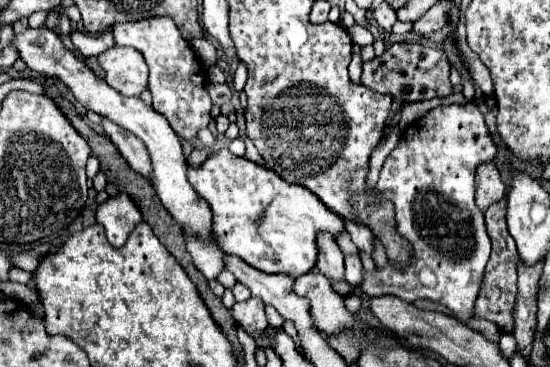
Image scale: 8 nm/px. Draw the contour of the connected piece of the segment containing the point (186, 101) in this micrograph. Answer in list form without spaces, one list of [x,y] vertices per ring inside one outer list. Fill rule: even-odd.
[[[149,18],[139,22],[115,24],[117,46],[131,46],[145,56],[149,66],[149,90],[153,94],[153,110],[163,114],[171,128],[183,140],[197,138],[201,128],[211,122],[211,98],[205,86],[205,64],[185,42],[171,18]]]

